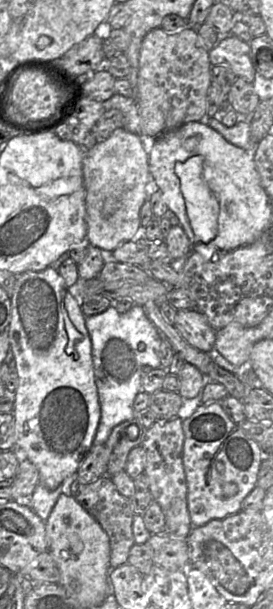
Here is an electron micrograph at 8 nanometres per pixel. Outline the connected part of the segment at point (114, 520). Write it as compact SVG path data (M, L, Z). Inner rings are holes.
M104 476L88 485L75 481L71 485L71 495L96 519L106 532L111 545L112 570L128 565L131 549L136 544L133 534L135 513L131 502L117 491L111 477Z

